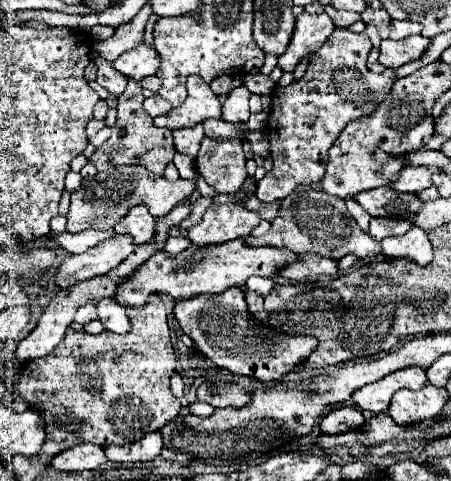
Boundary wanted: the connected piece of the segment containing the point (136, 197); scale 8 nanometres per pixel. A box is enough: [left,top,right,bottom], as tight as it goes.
[67,165,193,233]

